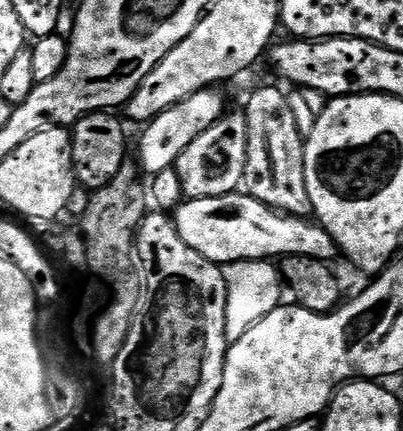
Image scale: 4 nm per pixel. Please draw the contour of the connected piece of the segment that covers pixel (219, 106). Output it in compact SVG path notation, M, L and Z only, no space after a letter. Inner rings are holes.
M216 87L204 88L191 94L183 102L163 110L154 120L144 125L145 133L141 136L141 160L139 168L150 177L176 165L179 154L203 134L226 111L225 96Z

